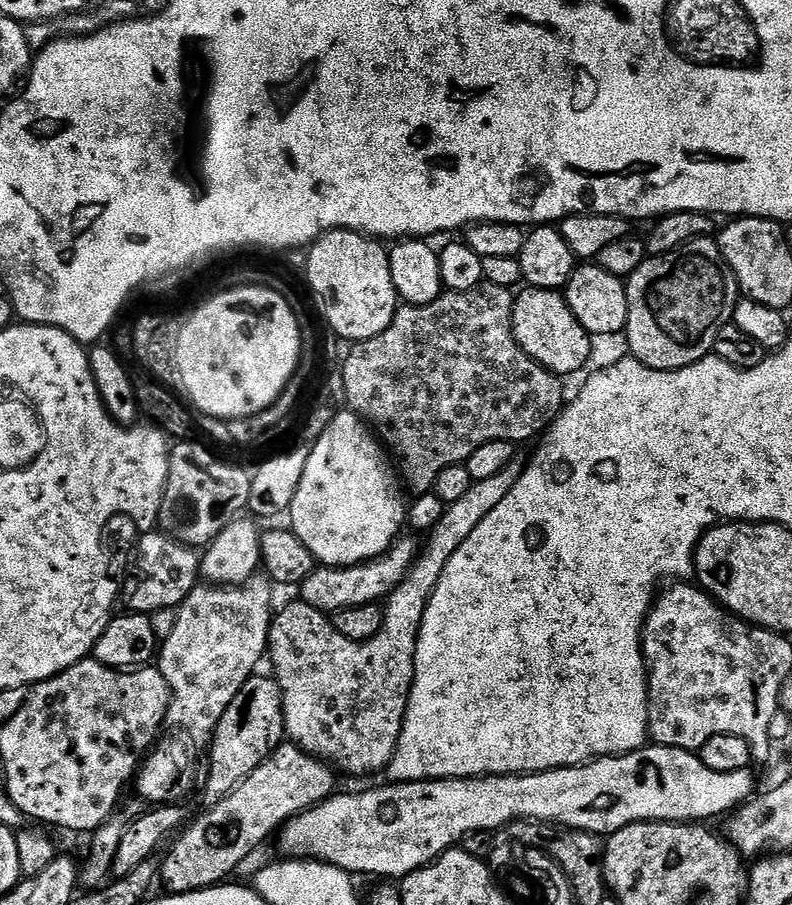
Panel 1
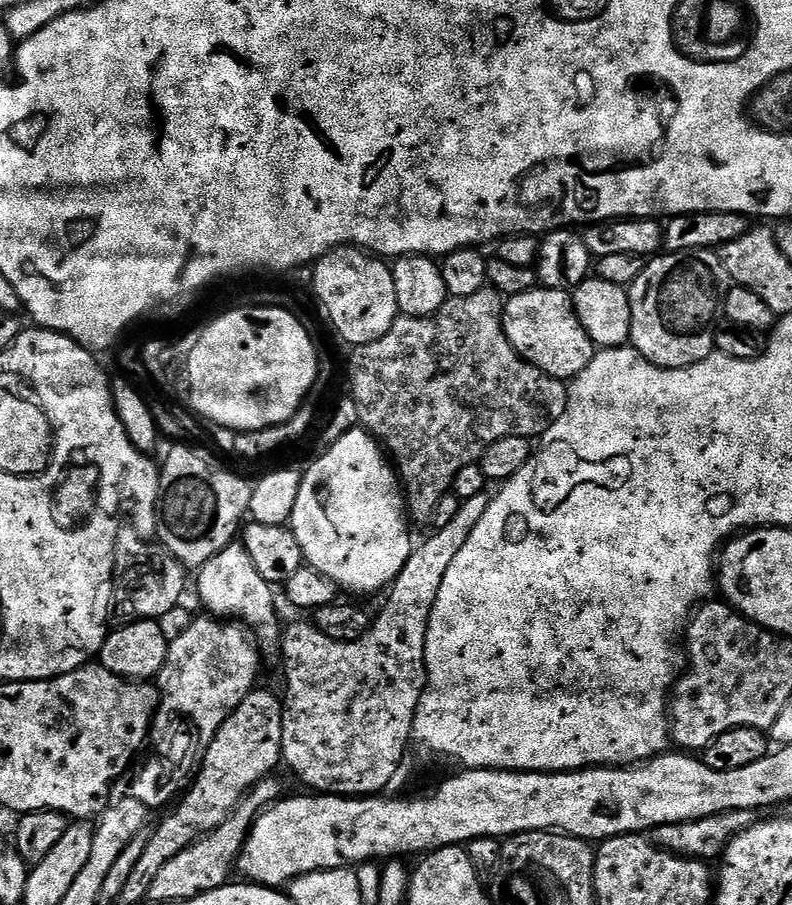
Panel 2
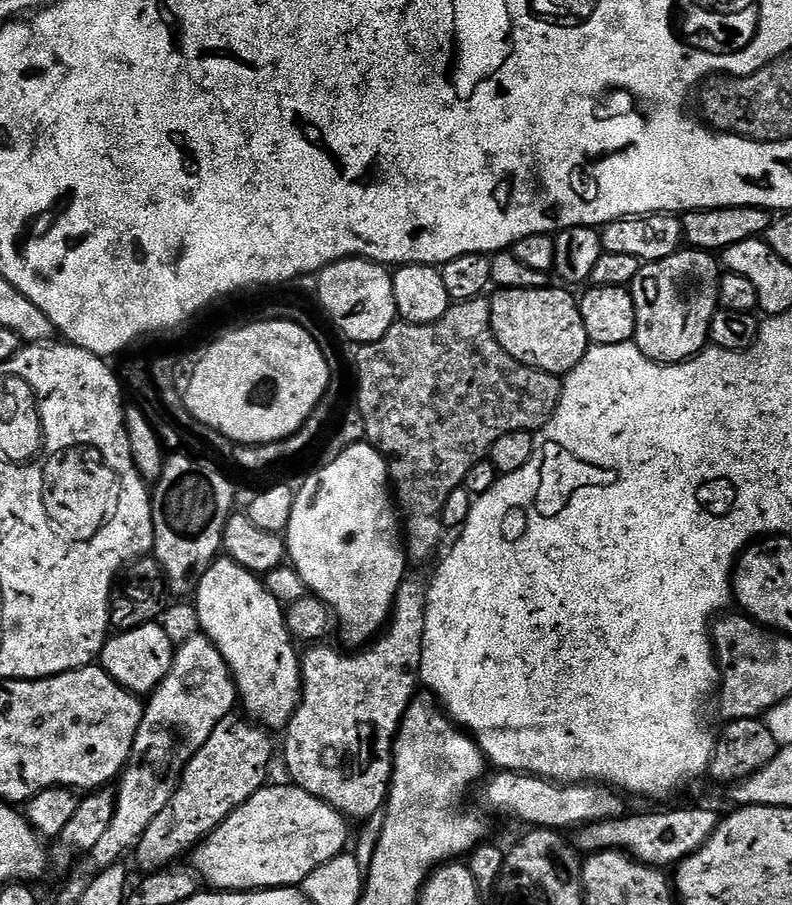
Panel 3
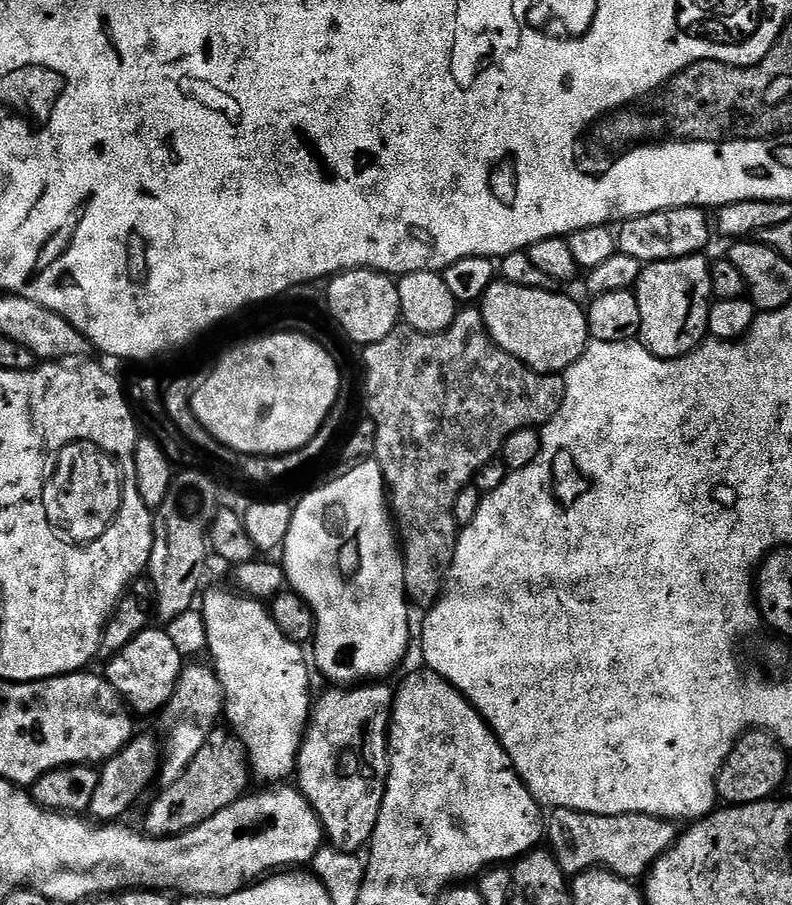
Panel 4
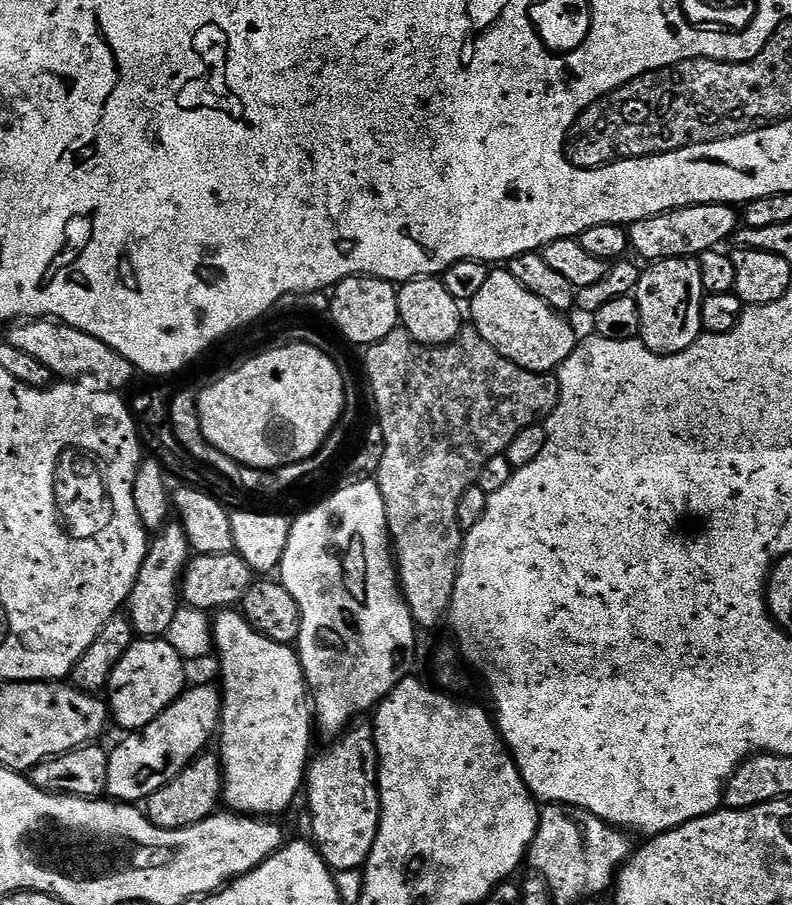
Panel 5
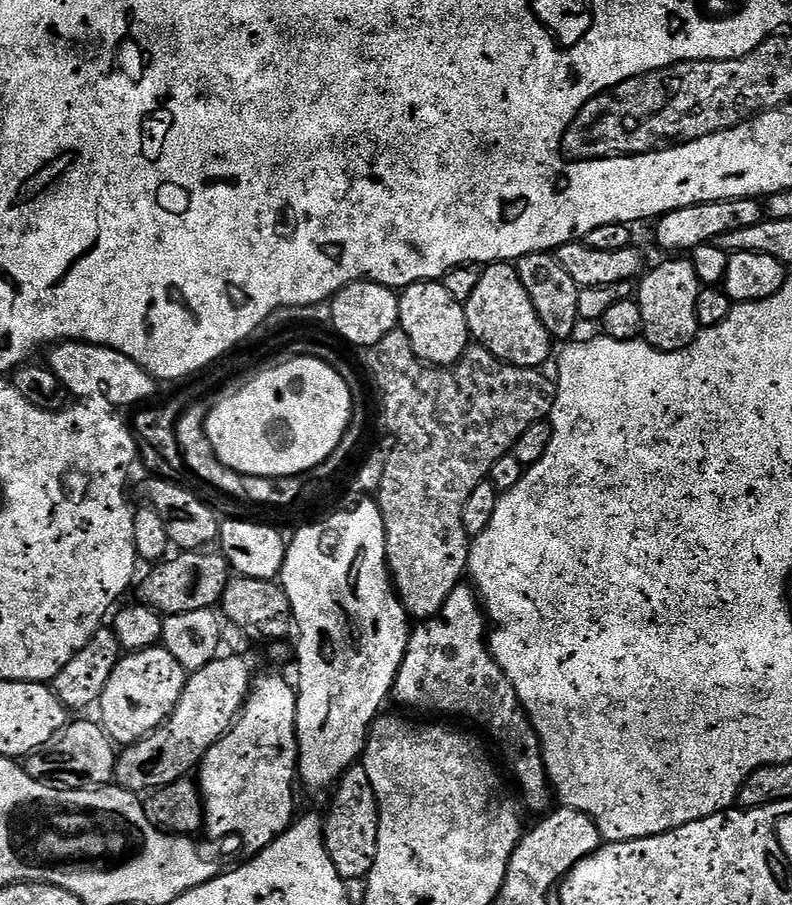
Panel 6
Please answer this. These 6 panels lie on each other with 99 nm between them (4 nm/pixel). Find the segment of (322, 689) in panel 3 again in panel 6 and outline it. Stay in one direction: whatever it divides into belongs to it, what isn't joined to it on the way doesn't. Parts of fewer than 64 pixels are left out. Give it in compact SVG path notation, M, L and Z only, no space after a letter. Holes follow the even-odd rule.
M353 766L340 777L332 794L332 809L324 820L324 845L345 882L363 881L374 866L378 850L380 811L374 786L370 786L370 777L362 766Z

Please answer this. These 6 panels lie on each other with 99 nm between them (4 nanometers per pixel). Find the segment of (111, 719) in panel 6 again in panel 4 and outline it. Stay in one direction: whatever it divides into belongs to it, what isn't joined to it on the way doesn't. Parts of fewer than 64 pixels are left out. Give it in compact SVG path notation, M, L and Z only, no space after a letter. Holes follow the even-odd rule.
M150 626L138 638L134 638L116 656L107 661L106 679L112 683L120 699L133 713L148 716L159 713L170 702L182 675L186 660L178 654L174 642L170 642L167 631Z

